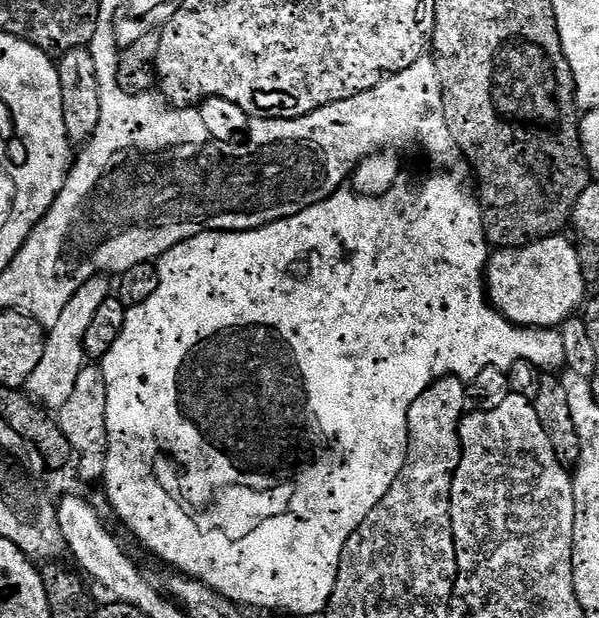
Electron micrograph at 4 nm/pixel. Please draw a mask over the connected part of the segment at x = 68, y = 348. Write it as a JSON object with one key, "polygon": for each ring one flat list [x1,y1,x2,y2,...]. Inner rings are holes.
{"polygon":[[108,276,92,277,75,291,75,295,63,307,55,327,46,332,43,356,31,373,25,388,26,393,42,408,59,411,64,403,67,403,79,371,87,361,83,340,87,335,88,325,92,322,95,312,99,311,100,304,111,295,112,289,113,285]]}

